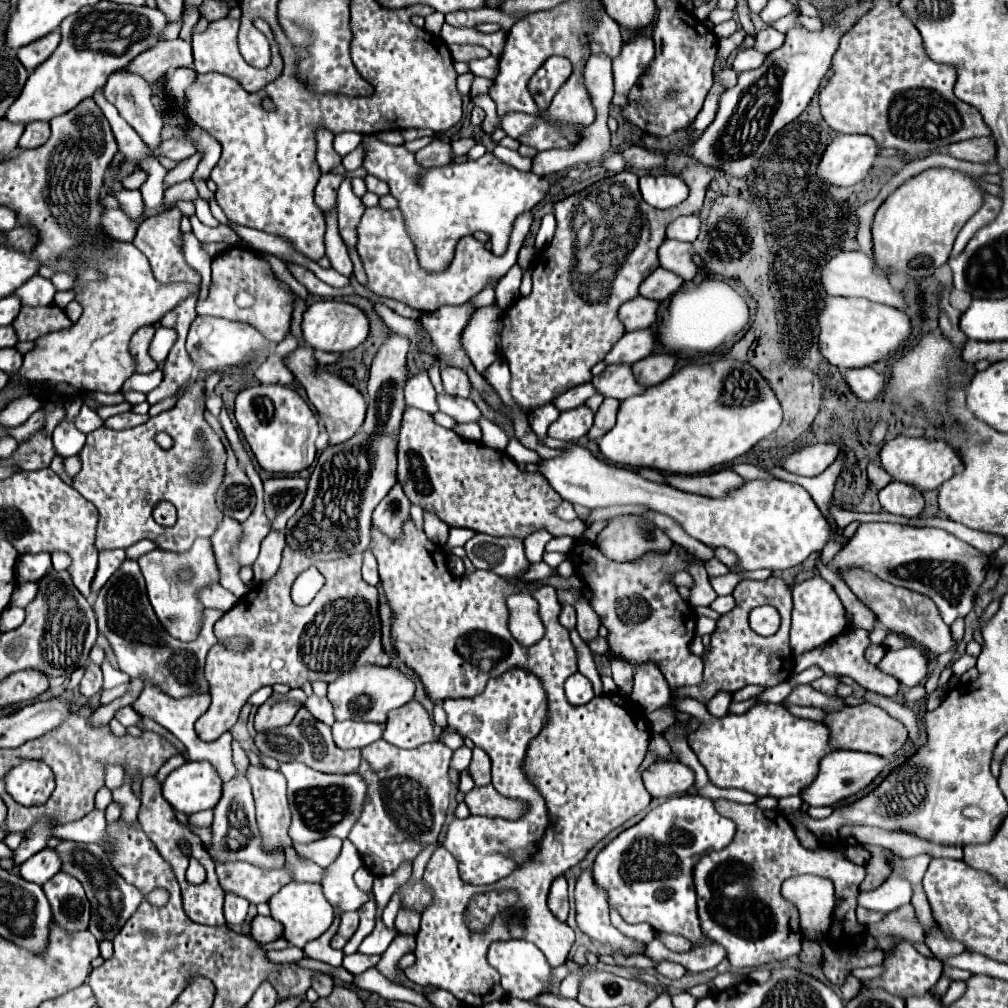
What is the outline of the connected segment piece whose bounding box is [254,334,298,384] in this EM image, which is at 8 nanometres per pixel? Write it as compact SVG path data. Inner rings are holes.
M288 334L284 338L284 342L280 342L276 346L276 350L268 356L268 360L264 360L258 368L256 368L256 378L264 384L292 384L294 382L294 374L290 372L290 368L286 366L286 356L292 354L292 350L296 350L296 338L292 334Z

